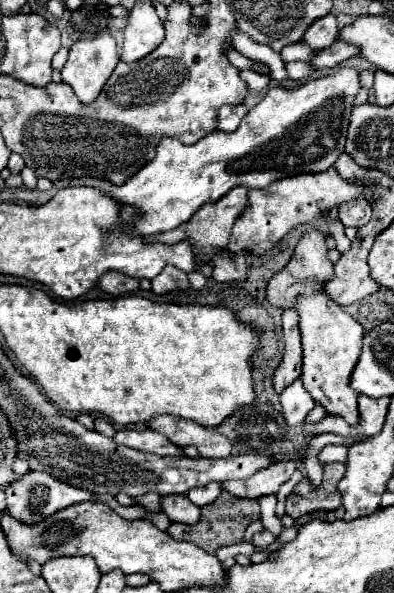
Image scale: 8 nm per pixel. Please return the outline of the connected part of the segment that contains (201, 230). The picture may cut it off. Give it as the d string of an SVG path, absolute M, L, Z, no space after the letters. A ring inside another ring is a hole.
M235 187L233 191L223 195L219 201L203 205L187 223L175 227L169 233L157 233L157 235L149 235L149 237L153 241L159 241L159 243L177 243L177 241L183 241L183 239L191 239L191 243L195 245L195 251L199 253L199 259L207 261L229 243L231 229L233 229L235 221L239 219L241 211L247 209L247 191L249 191L247 187Z

